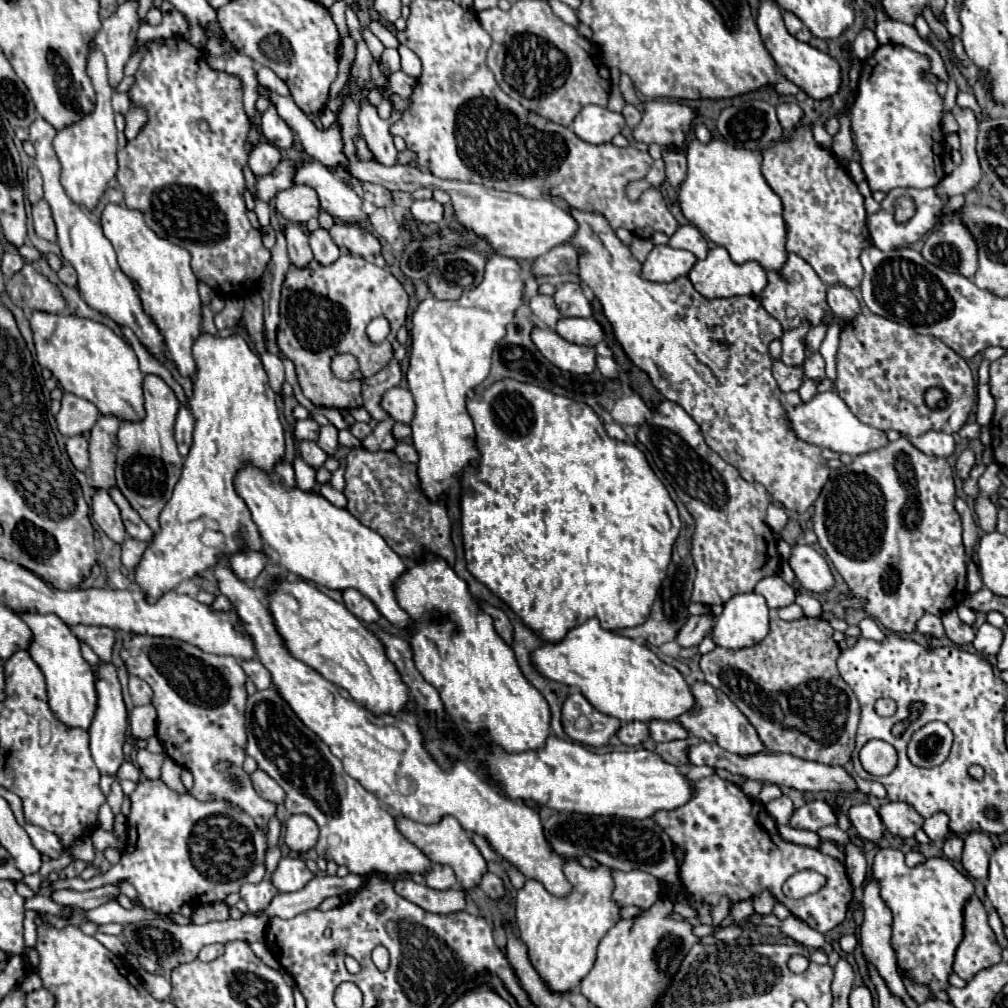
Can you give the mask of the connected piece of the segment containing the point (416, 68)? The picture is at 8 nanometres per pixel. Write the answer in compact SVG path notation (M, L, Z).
M400 46L398 52L400 52L400 58L402 58L402 72L408 74L410 78L418 78L420 72L422 72L420 58L410 48L406 48L406 46Z

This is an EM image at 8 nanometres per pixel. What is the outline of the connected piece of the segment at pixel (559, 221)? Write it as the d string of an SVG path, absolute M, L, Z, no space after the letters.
M448 182L444 192L452 198L454 218L464 228L486 238L496 252L516 260L536 260L554 246L570 242L578 228L572 214L552 198L530 200L512 192L498 192L494 196L488 188L472 182Z

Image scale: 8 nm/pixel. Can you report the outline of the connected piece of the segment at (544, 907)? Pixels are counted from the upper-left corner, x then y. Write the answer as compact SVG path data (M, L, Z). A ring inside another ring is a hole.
M572 860L564 872L574 886L570 896L552 896L538 880L528 880L516 896L518 938L526 944L528 958L550 992L570 992L582 982L594 966L600 940L620 920L620 908L610 898L614 890L610 868L588 870Z

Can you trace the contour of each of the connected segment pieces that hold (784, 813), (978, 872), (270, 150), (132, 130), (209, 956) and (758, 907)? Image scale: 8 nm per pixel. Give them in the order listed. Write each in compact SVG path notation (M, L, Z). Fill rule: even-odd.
M780 796L780 798L772 800L772 802L768 802L766 808L768 808L768 814L772 816L772 820L776 820L776 824L786 824L790 820L792 812L794 812L792 800L786 798L786 796Z
M970 832L964 838L964 852L962 852L964 870L976 880L988 878L988 860L990 860L992 850L994 850L994 846L992 846L988 834Z
M260 142L260 144L256 144L256 148L250 154L248 168L252 170L252 174L256 178L260 178L260 176L266 176L268 172L272 172L278 162L280 162L278 148L272 146L270 142Z
M132 104L130 110L128 110L128 116L126 116L126 130L124 130L126 138L128 140L134 140L140 134L140 130L144 128L146 122L148 122L148 116L146 116L144 108Z
M208 944L200 950L198 958L202 962L210 962L210 960L216 960L218 956L222 956L222 954L224 954L224 944Z
M760 892L760 896L754 896L754 910L760 914L770 914L776 904L776 898L772 892Z

